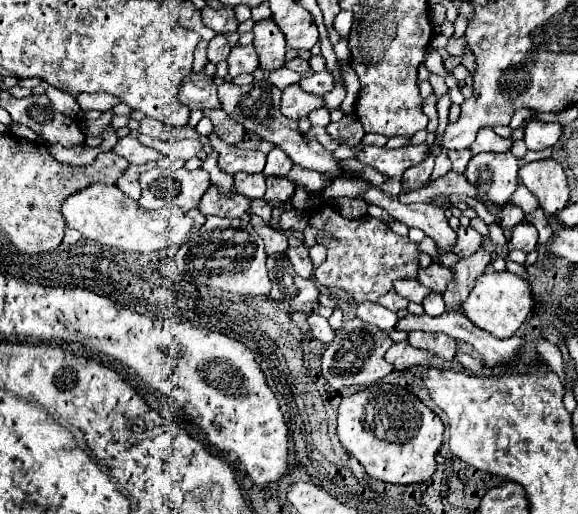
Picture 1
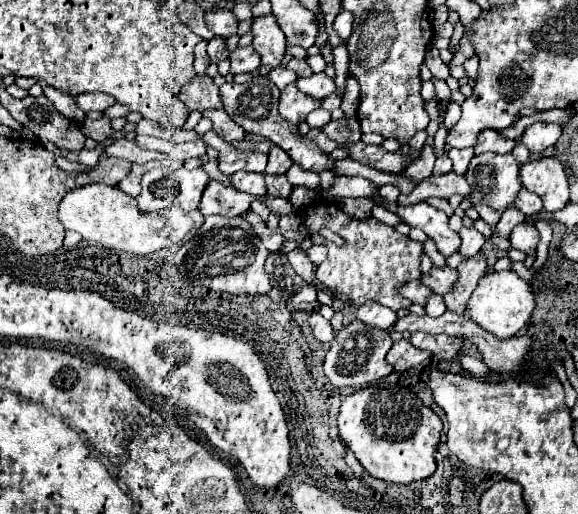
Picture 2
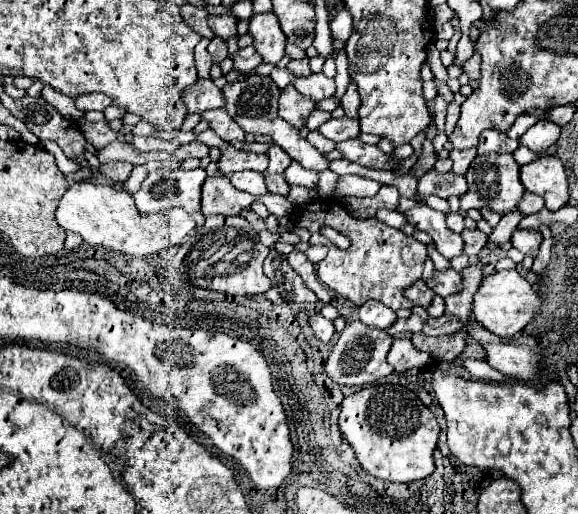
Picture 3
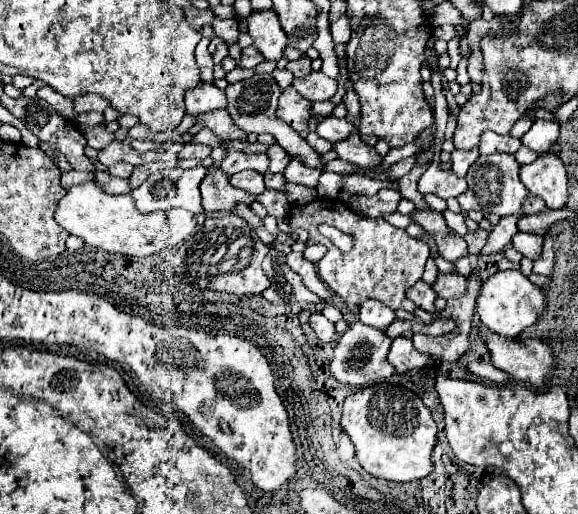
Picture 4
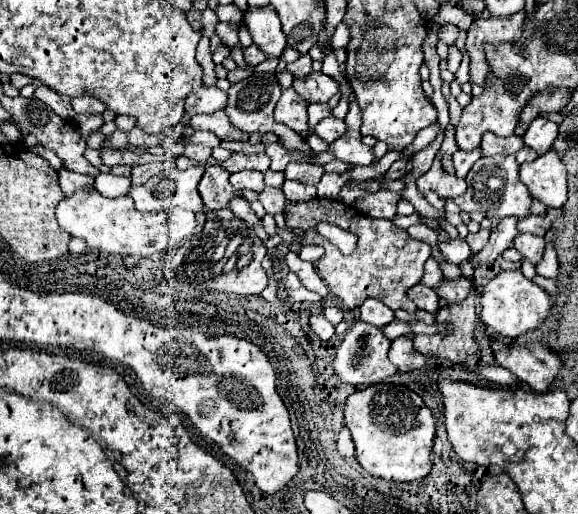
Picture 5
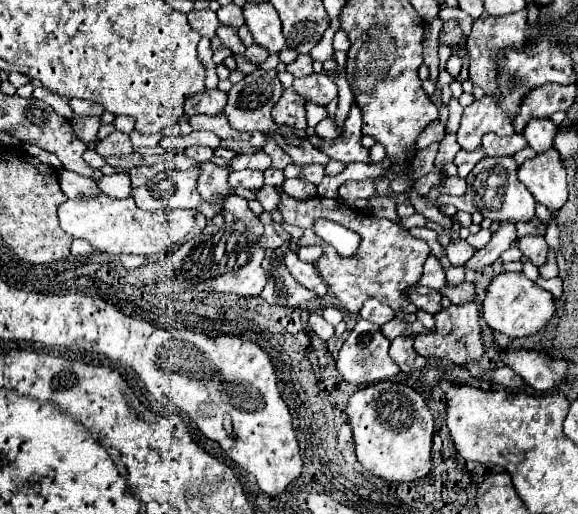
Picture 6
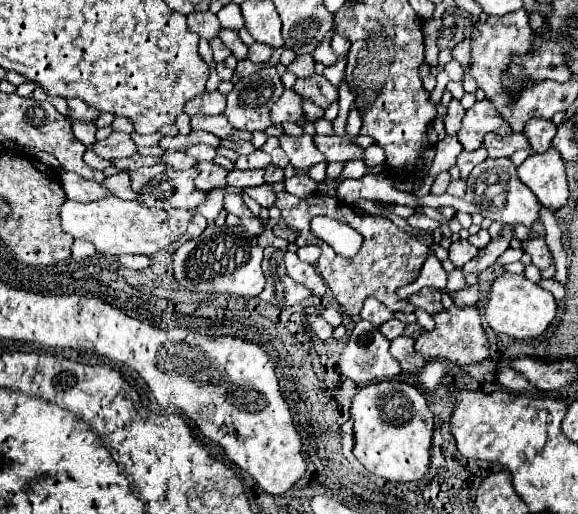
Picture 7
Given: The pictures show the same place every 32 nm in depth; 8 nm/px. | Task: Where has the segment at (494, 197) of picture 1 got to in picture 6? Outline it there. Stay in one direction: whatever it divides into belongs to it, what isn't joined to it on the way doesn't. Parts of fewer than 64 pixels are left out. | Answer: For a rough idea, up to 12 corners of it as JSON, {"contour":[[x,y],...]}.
{"contour":[[510,156],[468,174],[458,210],[498,222],[530,222],[536,198]]}

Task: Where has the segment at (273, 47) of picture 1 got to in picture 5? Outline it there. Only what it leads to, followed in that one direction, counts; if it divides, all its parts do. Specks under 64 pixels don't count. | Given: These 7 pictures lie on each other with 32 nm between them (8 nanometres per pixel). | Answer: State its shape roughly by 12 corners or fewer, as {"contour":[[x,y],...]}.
{"contour":[[250,6],[244,22],[258,48],[280,56],[286,36],[276,10]]}

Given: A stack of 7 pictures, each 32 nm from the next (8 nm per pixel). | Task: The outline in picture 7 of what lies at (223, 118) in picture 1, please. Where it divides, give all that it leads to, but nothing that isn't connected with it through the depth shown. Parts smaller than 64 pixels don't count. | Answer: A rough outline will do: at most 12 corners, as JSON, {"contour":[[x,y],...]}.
{"contour":[[224,114],[192,116],[192,130],[218,138],[250,140],[246,130],[232,128]]}

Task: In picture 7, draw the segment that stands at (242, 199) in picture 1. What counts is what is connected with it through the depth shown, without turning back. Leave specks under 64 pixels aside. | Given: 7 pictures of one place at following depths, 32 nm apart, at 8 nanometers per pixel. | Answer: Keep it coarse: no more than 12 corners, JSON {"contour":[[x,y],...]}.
{"contour":[[196,162],[198,190],[226,186],[228,170],[214,162]]}

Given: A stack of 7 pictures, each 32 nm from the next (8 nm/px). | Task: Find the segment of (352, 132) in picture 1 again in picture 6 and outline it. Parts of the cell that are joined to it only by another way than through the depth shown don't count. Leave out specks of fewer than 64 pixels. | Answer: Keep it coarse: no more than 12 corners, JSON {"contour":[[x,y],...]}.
{"contour":[[324,118],[316,126],[318,136],[336,138],[340,130],[332,118]]}

